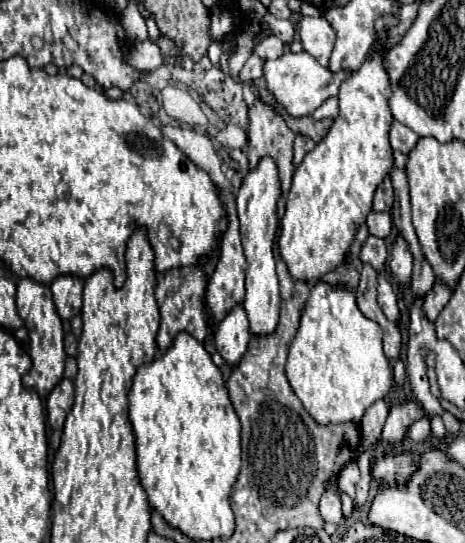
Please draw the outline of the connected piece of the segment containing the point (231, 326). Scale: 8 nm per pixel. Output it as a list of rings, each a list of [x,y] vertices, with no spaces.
[[[236,304],[218,324],[216,330],[216,350],[218,354],[232,366],[240,362],[244,350],[248,350],[250,338],[250,324],[242,304]]]

